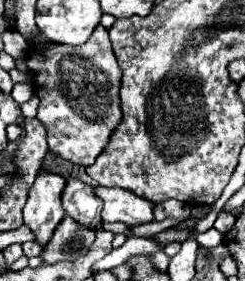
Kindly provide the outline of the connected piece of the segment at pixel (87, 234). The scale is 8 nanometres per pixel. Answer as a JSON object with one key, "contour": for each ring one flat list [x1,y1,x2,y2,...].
{"contour":[[63,217,47,247,43,247,41,261,51,265,59,261,75,261,87,253,95,239,95,231,71,221,71,217]]}

